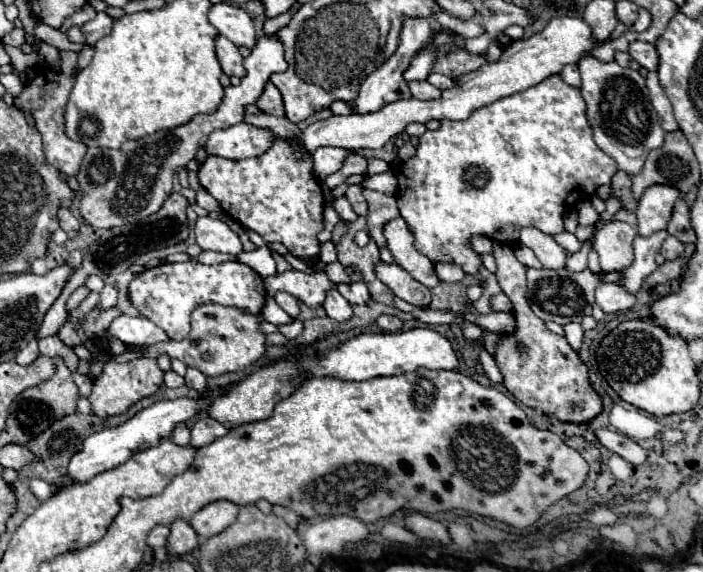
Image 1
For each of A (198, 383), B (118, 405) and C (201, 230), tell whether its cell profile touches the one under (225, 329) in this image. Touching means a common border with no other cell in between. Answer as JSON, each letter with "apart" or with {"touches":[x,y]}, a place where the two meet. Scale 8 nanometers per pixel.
{"A":{"touches":[198,370]},"B":{"touches":[149,358]},"C":"apart"}

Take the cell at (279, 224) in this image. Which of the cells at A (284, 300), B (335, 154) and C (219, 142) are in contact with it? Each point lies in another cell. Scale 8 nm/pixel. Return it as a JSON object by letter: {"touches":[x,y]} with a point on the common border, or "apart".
{"A":"apart","B":{"touches":[313,169]},"C":{"touches":[242,158]}}

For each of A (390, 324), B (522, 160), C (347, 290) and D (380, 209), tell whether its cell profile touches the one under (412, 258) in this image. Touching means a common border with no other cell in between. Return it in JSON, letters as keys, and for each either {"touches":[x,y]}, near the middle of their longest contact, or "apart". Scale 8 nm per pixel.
{"A":"apart","B":{"touches":[414,239]},"C":"apart","D":{"touches":[383,227]}}

